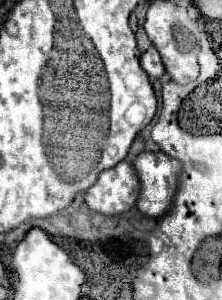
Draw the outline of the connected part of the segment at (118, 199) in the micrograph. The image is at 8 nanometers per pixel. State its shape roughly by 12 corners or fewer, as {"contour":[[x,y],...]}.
{"contour":[[129,161],[101,171],[85,191],[93,213],[135,207],[139,177]]}

